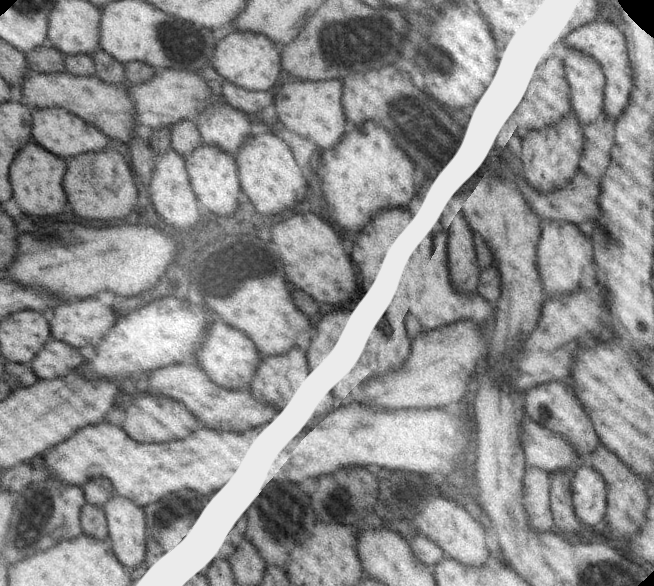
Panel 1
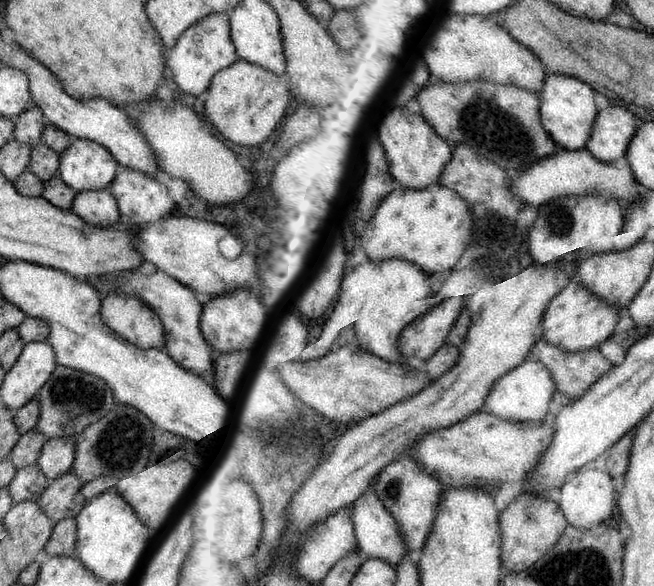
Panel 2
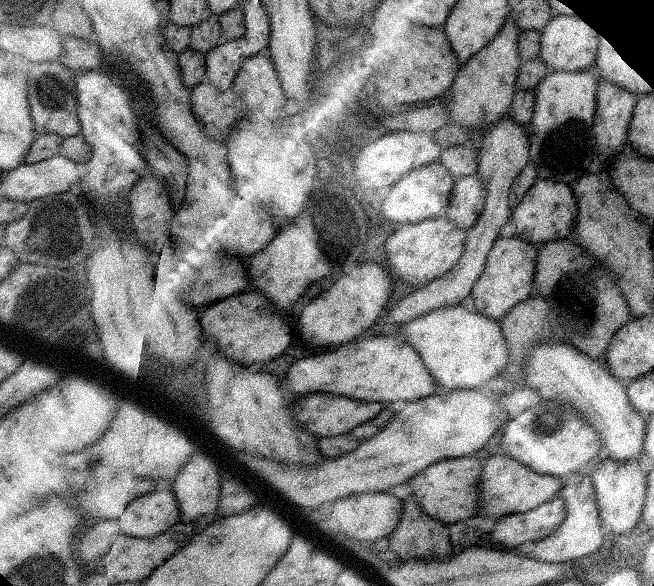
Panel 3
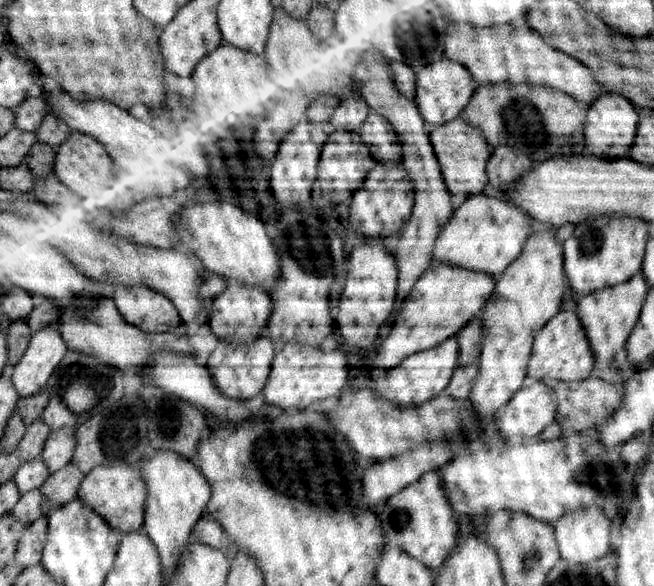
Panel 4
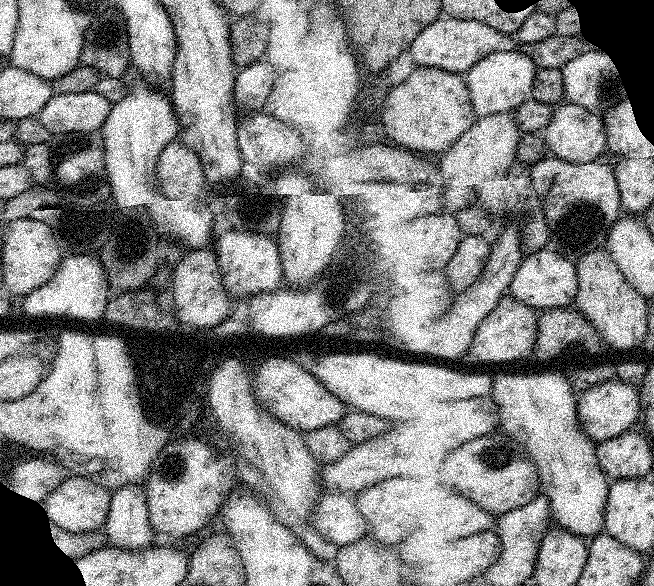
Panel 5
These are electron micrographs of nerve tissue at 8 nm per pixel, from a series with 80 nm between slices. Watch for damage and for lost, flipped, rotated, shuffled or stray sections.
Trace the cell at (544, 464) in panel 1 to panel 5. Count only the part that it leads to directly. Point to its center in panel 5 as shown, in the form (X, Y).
(128, 526)

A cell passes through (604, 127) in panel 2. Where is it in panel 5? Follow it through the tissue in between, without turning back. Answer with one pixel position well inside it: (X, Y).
(629, 457)

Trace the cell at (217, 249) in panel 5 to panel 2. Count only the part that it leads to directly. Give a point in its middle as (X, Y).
(233, 323)

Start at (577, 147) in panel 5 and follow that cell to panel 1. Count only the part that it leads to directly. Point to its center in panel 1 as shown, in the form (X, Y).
(74, 23)

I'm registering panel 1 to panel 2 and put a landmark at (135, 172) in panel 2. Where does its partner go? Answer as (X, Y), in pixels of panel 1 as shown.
(64, 309)

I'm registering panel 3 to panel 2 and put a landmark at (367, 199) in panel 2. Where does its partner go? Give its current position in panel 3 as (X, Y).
(434, 291)

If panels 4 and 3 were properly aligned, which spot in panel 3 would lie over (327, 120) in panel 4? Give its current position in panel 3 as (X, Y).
(438, 153)

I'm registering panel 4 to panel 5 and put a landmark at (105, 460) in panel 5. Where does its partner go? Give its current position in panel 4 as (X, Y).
(356, 569)

